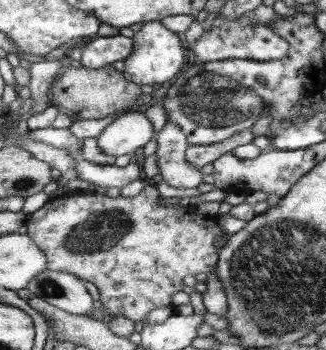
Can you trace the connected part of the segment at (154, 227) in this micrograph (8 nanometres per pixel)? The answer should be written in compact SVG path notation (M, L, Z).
M151 184L145 186L138 195L129 198L121 195L109 197L103 193L101 195L91 195L91 191L79 191L53 197L38 211L27 216L27 235L32 237L32 240L44 250L44 253L47 255L49 270L69 272L79 276L84 281L91 281L93 283L99 290L102 305L106 307L105 313L109 313L111 316L125 316L134 322L141 321L142 319L146 320L149 312L153 311L153 309L171 306L169 299L171 299L171 295L175 295L177 291L183 289L183 279L185 277L193 278L197 273L209 274L216 269L216 264L219 261L219 251L217 251L216 245L217 239L225 235L225 231L213 219L207 219L205 215L197 215L197 213L189 211L189 213L183 213L179 217L175 204L171 206L163 204L161 202L162 197L162 195L159 195L159 191L157 191L157 186Z

